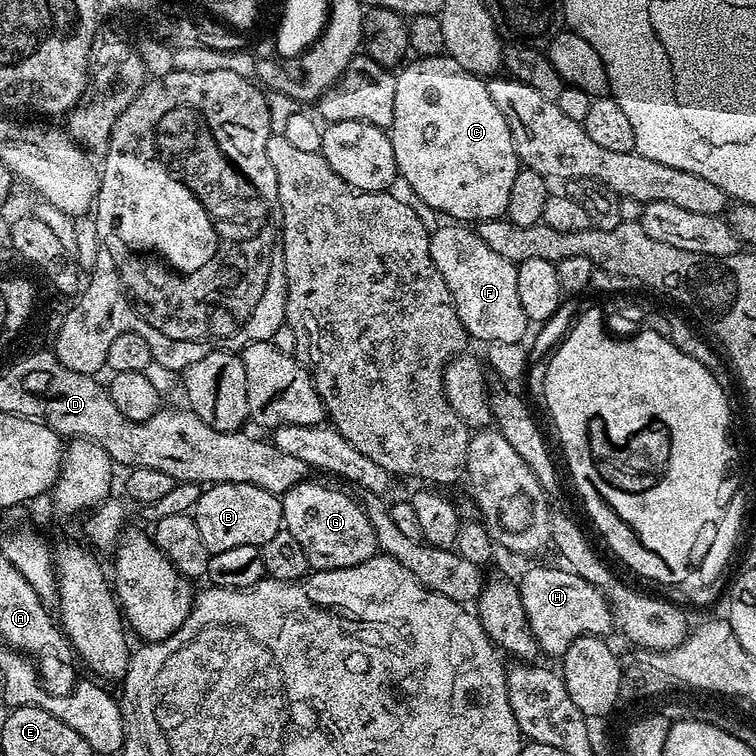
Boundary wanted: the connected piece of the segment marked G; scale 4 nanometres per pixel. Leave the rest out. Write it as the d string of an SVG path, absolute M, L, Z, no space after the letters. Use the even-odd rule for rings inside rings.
M312 483L294 486L282 497L283 527L298 538L298 546L306 554L309 569L329 572L335 568L349 568L377 555L374 526L370 526L370 518L366 518L360 503L351 500L340 488Z

